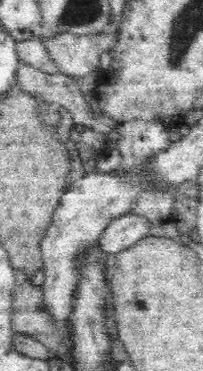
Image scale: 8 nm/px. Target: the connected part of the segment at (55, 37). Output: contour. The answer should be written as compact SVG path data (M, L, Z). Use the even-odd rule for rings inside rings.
M65 30L53 32L53 34L40 34L39 36L42 46L47 51L51 60L58 66L63 74L73 77L83 77L87 72L97 68L97 60L99 60L99 46L97 46L92 35L77 35Z

